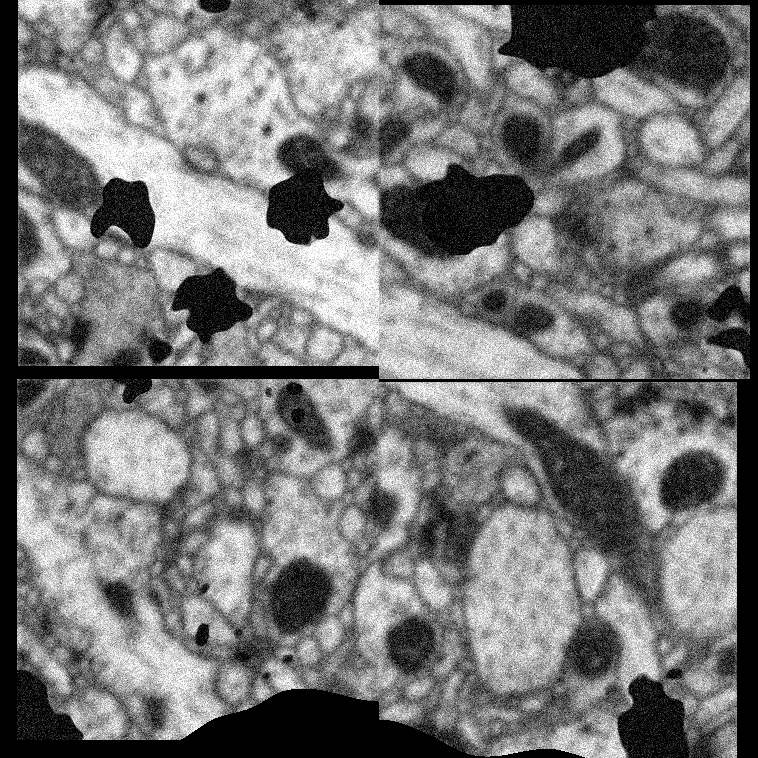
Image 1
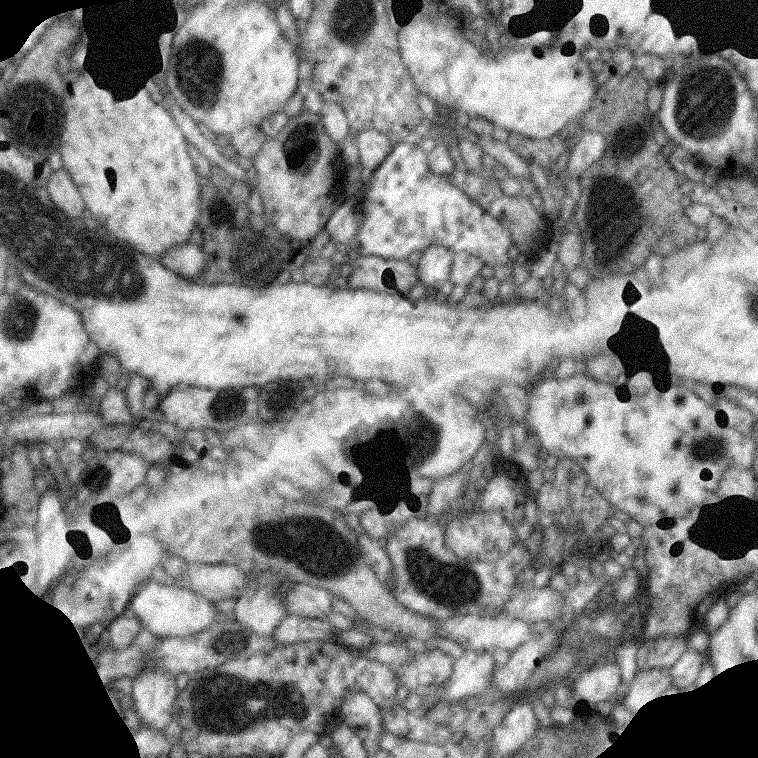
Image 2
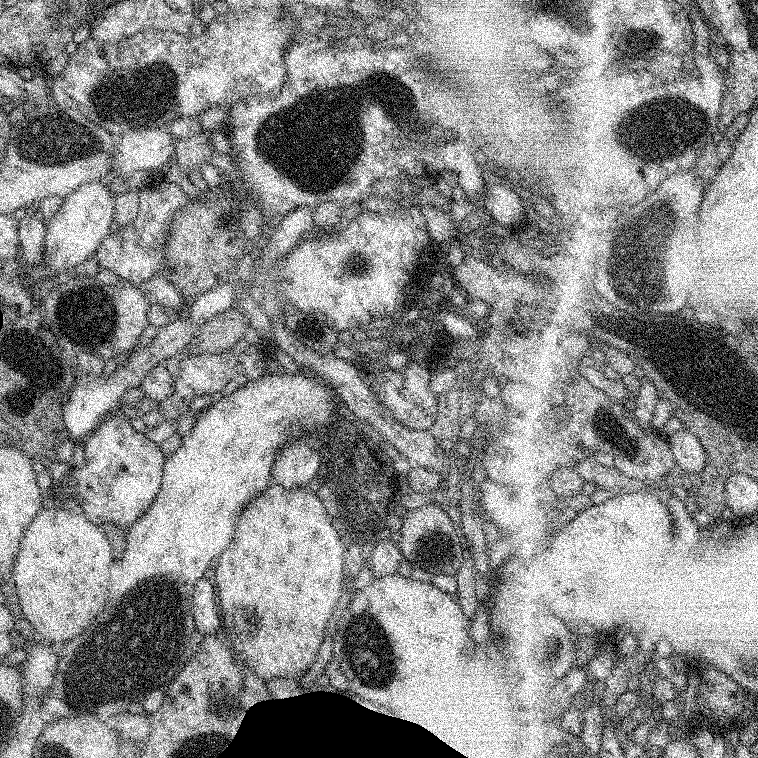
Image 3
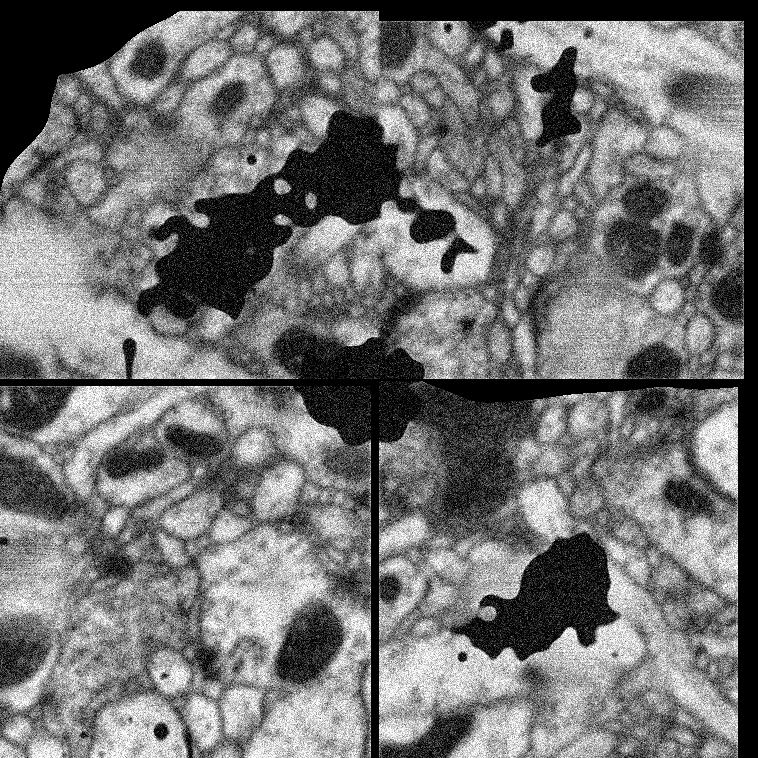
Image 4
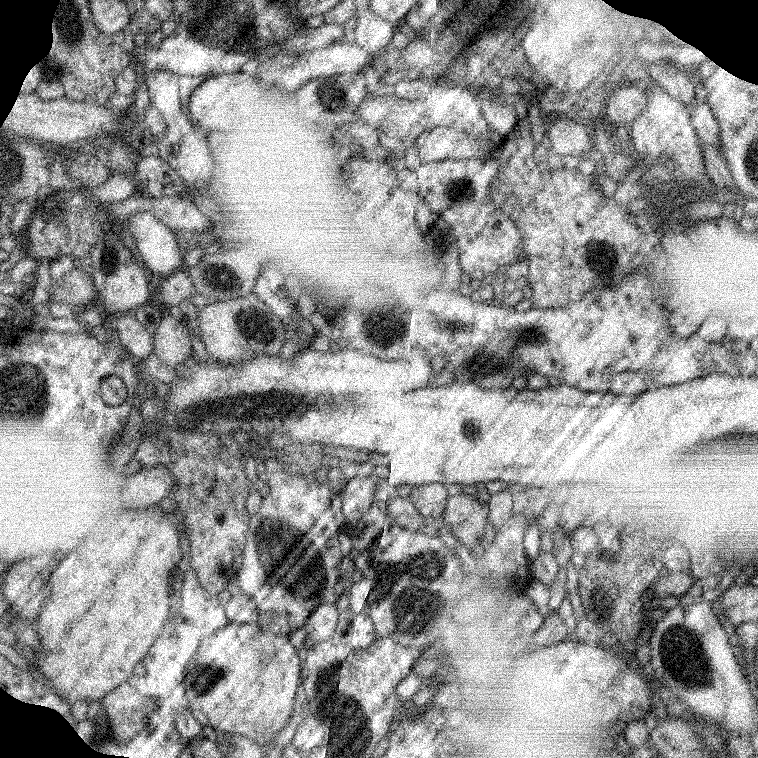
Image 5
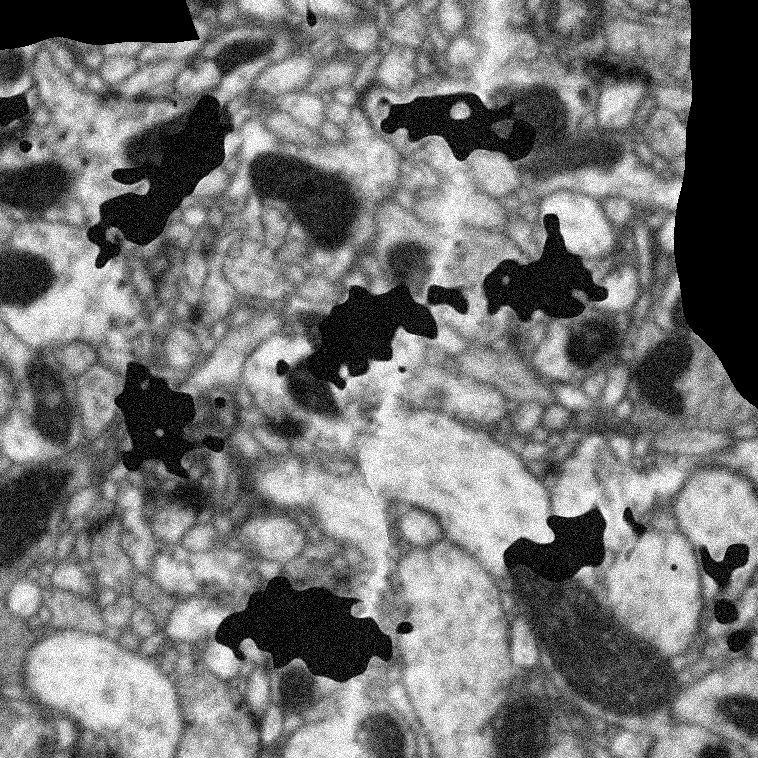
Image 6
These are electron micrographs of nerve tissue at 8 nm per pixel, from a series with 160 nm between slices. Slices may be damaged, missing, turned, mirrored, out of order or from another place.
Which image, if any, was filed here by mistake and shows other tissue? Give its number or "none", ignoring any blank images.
none

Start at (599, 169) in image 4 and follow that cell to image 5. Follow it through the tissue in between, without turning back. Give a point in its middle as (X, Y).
(466, 517)

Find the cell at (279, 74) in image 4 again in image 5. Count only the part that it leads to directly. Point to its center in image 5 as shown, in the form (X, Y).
(625, 101)

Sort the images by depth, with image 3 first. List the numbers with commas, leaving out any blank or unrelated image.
3, 6, 2, 1, 5, 4

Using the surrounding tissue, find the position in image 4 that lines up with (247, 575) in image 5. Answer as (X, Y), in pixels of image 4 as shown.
(31, 688)

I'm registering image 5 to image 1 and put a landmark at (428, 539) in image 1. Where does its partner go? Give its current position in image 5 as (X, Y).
(231, 564)

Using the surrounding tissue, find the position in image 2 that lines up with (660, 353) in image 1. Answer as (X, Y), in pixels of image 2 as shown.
(106, 427)

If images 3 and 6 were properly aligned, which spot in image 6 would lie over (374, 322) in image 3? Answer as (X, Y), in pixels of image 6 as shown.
(323, 449)

